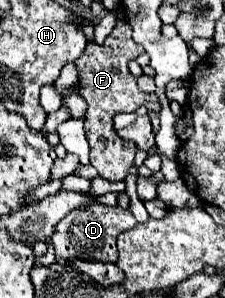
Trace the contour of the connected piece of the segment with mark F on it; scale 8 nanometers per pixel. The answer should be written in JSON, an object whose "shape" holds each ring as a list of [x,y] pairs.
{"shape":[[[119,19],[103,45],[87,43],[85,53],[75,61],[79,69],[79,93],[87,99],[85,131],[87,131],[89,147],[91,147],[91,165],[107,181],[125,181],[137,151],[137,145],[133,141],[123,141],[115,133],[113,115],[121,111],[137,111],[139,107],[147,107],[147,111],[161,111],[159,97],[155,93],[147,95],[139,91],[137,81],[127,67],[127,63],[131,59],[137,59],[141,53],[143,53],[141,45],[137,45],[131,37],[129,23]]]}

